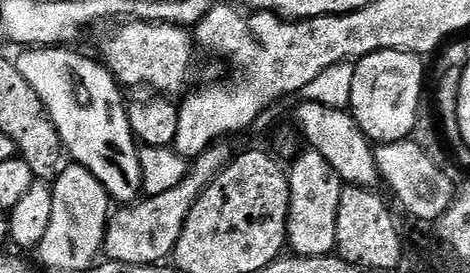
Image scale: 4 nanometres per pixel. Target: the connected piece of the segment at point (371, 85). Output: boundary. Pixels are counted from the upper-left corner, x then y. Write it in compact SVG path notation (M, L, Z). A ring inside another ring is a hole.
M380 49L353 65L354 78L348 108L370 142L390 145L410 140L416 116L423 104L421 88L425 85L425 65L421 61L424 60L415 53Z

